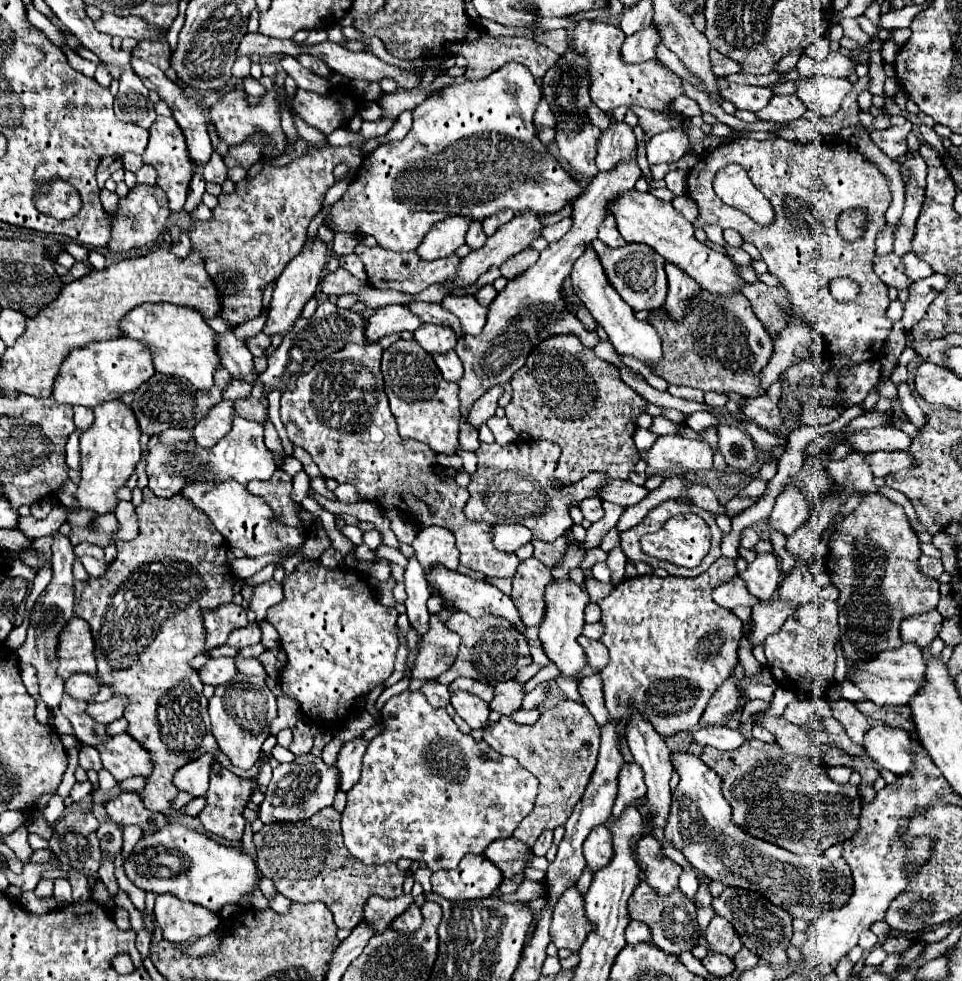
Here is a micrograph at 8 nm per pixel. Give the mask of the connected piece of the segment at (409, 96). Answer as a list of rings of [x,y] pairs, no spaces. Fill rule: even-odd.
[[[429,87],[421,89],[397,89],[395,93],[383,93],[377,105],[383,115],[375,122],[364,121],[360,140],[351,146],[325,145],[315,149],[309,145],[309,153],[291,161],[285,167],[265,165],[253,179],[235,185],[235,191],[219,195],[219,205],[213,209],[211,219],[195,221],[191,225],[191,249],[199,251],[207,273],[211,275],[219,291],[219,315],[235,329],[237,325],[257,317],[263,309],[263,289],[273,283],[285,265],[303,251],[307,241],[307,227],[311,219],[321,211],[327,189],[335,183],[333,169],[345,163],[351,171],[357,171],[363,163],[359,143],[385,135],[403,111],[413,111],[431,95]]]

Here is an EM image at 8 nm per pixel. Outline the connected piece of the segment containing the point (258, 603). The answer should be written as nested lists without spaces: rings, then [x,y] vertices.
[[[269,579],[253,589],[253,595],[249,599],[249,607],[255,613],[255,621],[261,623],[265,619],[265,613],[271,605],[281,601],[281,583],[275,579]]]

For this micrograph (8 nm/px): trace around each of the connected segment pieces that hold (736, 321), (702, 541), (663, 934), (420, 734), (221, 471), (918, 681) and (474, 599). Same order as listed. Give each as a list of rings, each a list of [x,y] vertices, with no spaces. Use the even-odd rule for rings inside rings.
[[[701,289],[693,299],[689,299],[683,321],[675,323],[667,309],[659,307],[657,311],[651,311],[647,323],[657,329],[663,343],[663,359],[655,365],[653,375],[663,377],[669,385],[739,393],[741,397],[761,395],[759,373],[773,353],[773,341],[743,293],[713,295]]]
[[[679,515],[669,519],[661,531],[643,535],[639,539],[641,549],[657,559],[667,559],[678,566],[687,568],[697,567],[710,549],[711,532],[707,523],[699,515]]]
[[[641,881],[631,899],[629,899],[629,917],[635,921],[641,921],[649,927],[651,931],[651,939],[653,943],[663,949],[665,953],[683,953],[683,951],[691,951],[693,947],[697,947],[697,941],[701,937],[701,929],[697,925],[697,913],[695,907],[691,903],[689,897],[685,897],[681,893],[681,889],[675,889],[671,895],[667,897],[657,897],[651,889],[651,885],[647,885],[645,881]]]
[[[403,691],[398,695],[391,697],[391,701],[387,701],[381,709],[383,715],[383,729],[381,733],[367,745],[367,751],[363,755],[363,771],[361,771],[361,779],[359,783],[355,783],[355,787],[347,793],[347,807],[343,811],[343,821],[341,821],[341,829],[343,829],[343,839],[345,839],[345,847],[351,851],[351,855],[355,855],[355,859],[359,859],[365,865],[383,865],[389,861],[399,861],[401,857],[411,859],[411,861],[425,861],[427,867],[431,871],[449,871],[455,869],[459,865],[459,861],[469,855],[481,855],[485,851],[485,847],[495,841],[495,839],[503,839],[503,837],[511,837],[513,831],[517,829],[517,825],[533,811],[535,805],[535,797],[537,797],[537,779],[535,775],[527,773],[523,767],[519,767],[519,763],[515,763],[515,759],[505,757],[501,753],[497,753],[493,747],[489,747],[483,739],[475,741],[471,735],[465,735],[457,729],[457,725],[453,723],[453,719],[447,715],[445,709],[435,709],[429,705],[427,697],[421,691]]]
[[[233,415],[233,427],[231,431],[211,449],[199,447],[195,441],[187,441],[179,445],[177,449],[165,447],[165,445],[155,445],[161,443],[159,435],[151,435],[147,443],[147,479],[149,479],[149,489],[157,497],[171,497],[183,491],[185,485],[193,481],[205,481],[205,483],[221,483],[225,479],[235,479],[241,485],[247,485],[251,479],[269,479],[275,471],[273,455],[263,443],[263,425],[251,423],[243,419],[241,415]]]
[[[905,643],[899,649],[887,649],[877,653],[873,659],[853,663],[851,669],[847,671],[847,679],[853,685],[857,685],[865,693],[865,697],[875,705],[905,707],[911,695],[915,695],[915,691],[919,689],[919,685],[923,685],[923,671],[925,671],[925,665],[923,665],[921,649],[917,645]]]
[[[435,567],[435,571],[429,571],[429,573],[427,573],[427,581],[433,583],[433,585],[439,589],[439,593],[443,595],[445,601],[453,601],[459,611],[463,611],[463,613],[467,613],[467,615],[471,615],[471,617],[475,617],[475,619],[485,617],[485,615],[503,617],[503,619],[507,619],[513,627],[517,627],[521,633],[525,633],[525,623],[523,623],[523,619],[519,617],[519,611],[515,609],[511,597],[505,595],[505,593],[501,593],[501,591],[499,591],[495,585],[491,585],[489,581],[475,581],[475,579],[471,579],[471,577],[467,577],[467,575],[457,573],[457,571],[443,571],[443,567]]]

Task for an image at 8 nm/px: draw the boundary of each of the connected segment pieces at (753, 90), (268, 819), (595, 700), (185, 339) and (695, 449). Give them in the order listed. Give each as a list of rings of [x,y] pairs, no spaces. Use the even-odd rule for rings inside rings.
[[[719,79],[719,95],[723,99],[729,99],[731,103],[735,103],[737,109],[747,109],[747,111],[763,109],[769,103],[769,99],[773,97],[771,89],[767,89],[767,87],[735,85],[735,83],[727,83],[725,79]]]
[[[311,753],[301,755],[293,763],[283,763],[277,769],[273,769],[273,779],[271,779],[271,783],[267,787],[265,801],[261,803],[259,819],[263,823],[297,823],[297,821],[307,821],[311,815],[321,811],[323,807],[333,805],[333,797],[335,797],[337,789],[339,789],[339,773],[335,771],[335,767],[327,767],[321,757],[313,757]]]
[[[599,675],[593,677],[585,677],[581,683],[577,683],[579,695],[583,697],[583,703],[587,705],[587,709],[591,711],[591,715],[599,721],[599,725],[603,727],[609,719],[609,711],[605,707],[603,701],[603,689],[601,689],[601,679]]]
[[[147,303],[129,311],[119,323],[121,337],[137,339],[153,355],[155,371],[189,379],[199,389],[213,387],[213,371],[221,365],[215,351],[215,331],[207,327],[199,311],[171,303]]]
[[[679,435],[657,437],[647,451],[637,451],[637,455],[647,463],[647,467],[657,471],[695,473],[699,469],[713,469],[713,449],[703,441]]]

